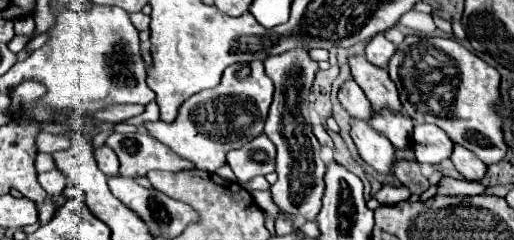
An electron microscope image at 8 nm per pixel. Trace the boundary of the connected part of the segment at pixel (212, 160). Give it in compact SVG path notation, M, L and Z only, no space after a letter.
M262 61L236 63L224 71L218 87L200 91L184 101L174 123L144 123L144 129L168 145L174 153L192 161L196 169L214 173L218 167L226 165L226 153L230 149L240 149L264 133L264 121L268 117L272 93L274 85L266 75Z

